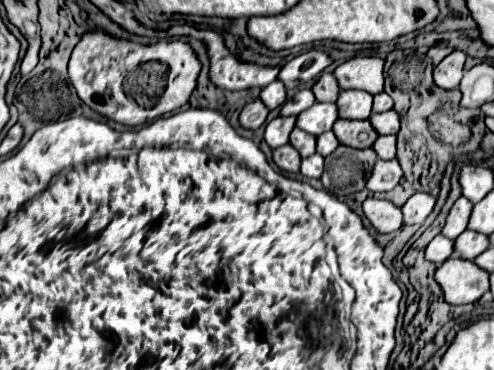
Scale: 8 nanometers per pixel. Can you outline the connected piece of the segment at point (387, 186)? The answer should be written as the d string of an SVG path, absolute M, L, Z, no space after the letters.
M378 160L374 164L374 170L366 182L366 188L370 192L388 192L392 190L402 178L402 168L398 160Z

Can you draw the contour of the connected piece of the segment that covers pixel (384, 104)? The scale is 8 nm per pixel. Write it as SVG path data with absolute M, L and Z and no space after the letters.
M384 92L376 94L374 100L372 100L372 112L386 112L392 108L392 98L386 96Z

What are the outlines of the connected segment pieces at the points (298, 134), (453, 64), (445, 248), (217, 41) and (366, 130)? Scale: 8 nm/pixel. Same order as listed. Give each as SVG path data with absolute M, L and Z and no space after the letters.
M294 128L294 130L292 130L292 134L290 134L290 144L298 150L298 154L300 154L302 158L306 158L306 156L314 154L316 136L310 136L310 134L306 134L306 132L302 132L302 130Z
M450 52L442 62L438 62L432 70L432 78L434 84L440 88L458 88L458 78L462 78L464 72L464 60L466 54L464 52Z
M442 234L434 236L434 240L426 246L426 260L434 262L436 266L442 264L454 252L454 242Z
M174 26L166 32L166 36L190 36L198 38L206 44L210 66L208 78L216 88L222 90L248 90L248 88L264 88L266 84L276 80L278 68L256 66L256 64L242 64L236 60L224 46L220 34L212 30L198 30L194 26Z
M336 120L332 132L338 136L340 144L350 148L370 148L378 136L368 120Z

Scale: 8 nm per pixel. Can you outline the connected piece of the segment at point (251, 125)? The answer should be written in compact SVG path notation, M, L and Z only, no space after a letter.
M254 100L250 104L246 104L238 116L238 122L242 128L248 128L248 130L256 130L258 126L262 126L266 122L266 106L260 102L260 100Z

